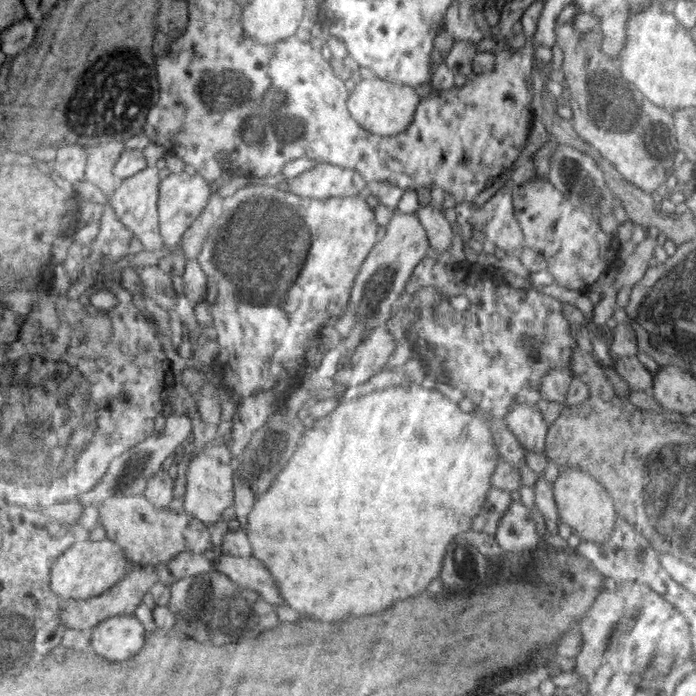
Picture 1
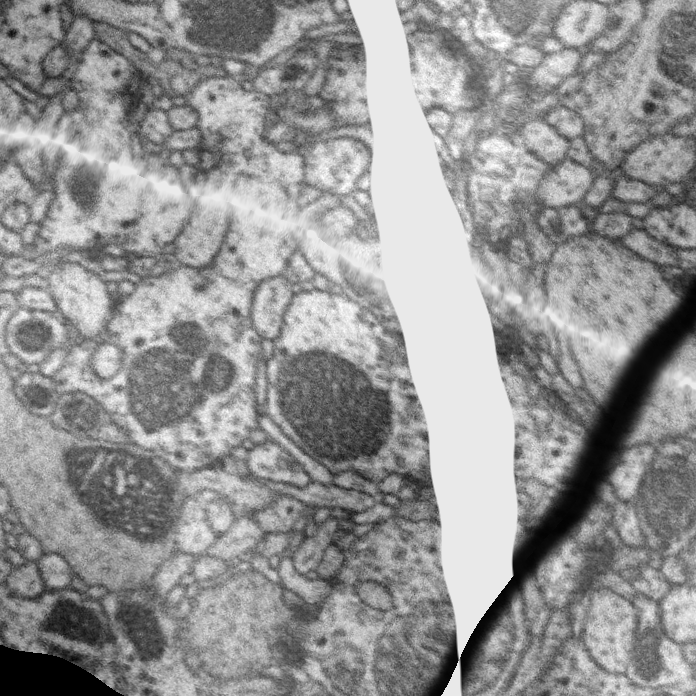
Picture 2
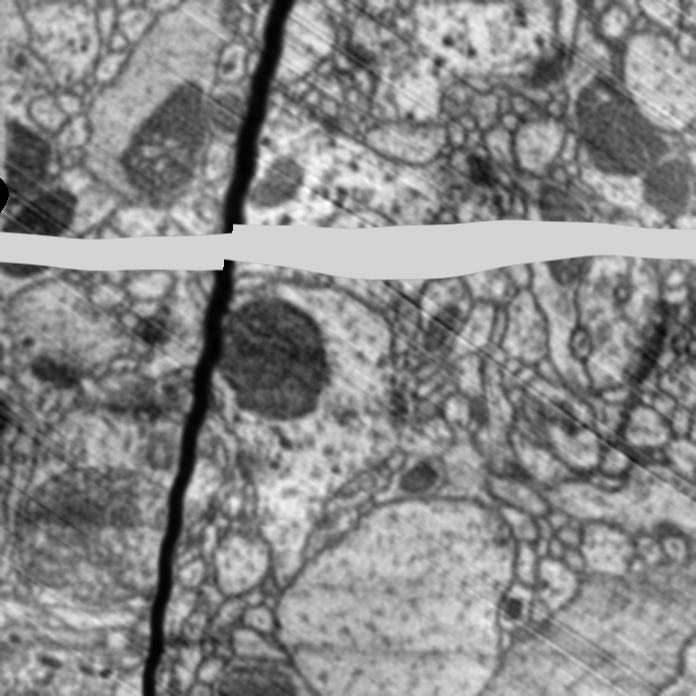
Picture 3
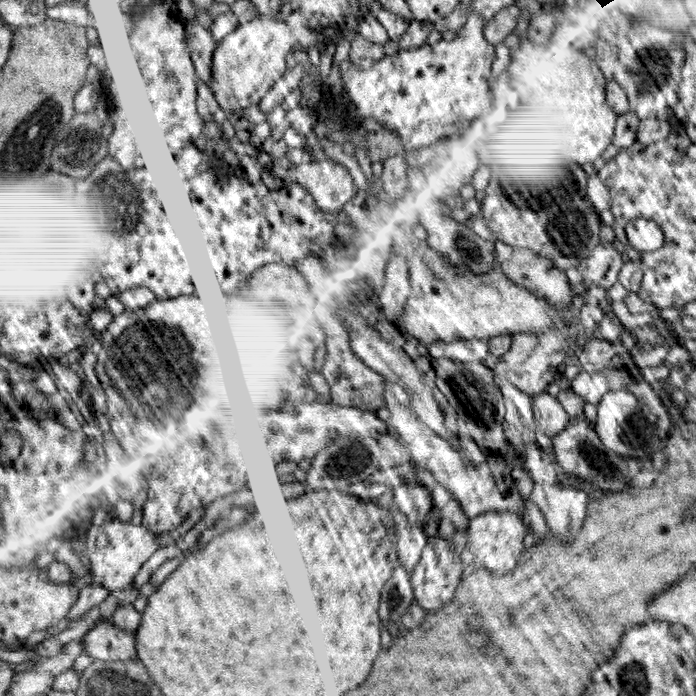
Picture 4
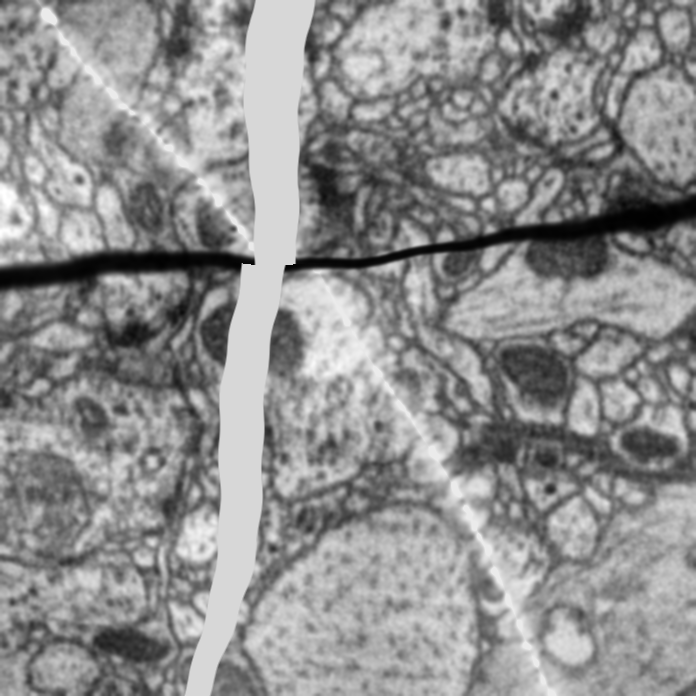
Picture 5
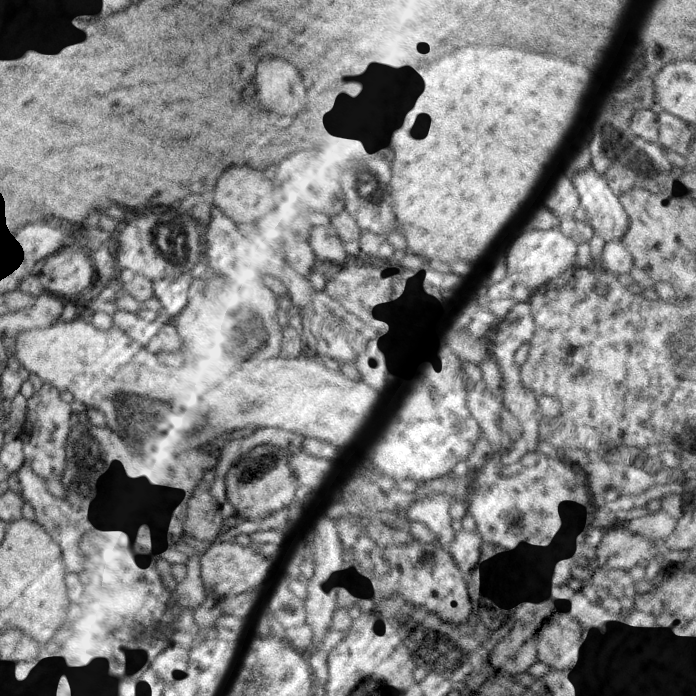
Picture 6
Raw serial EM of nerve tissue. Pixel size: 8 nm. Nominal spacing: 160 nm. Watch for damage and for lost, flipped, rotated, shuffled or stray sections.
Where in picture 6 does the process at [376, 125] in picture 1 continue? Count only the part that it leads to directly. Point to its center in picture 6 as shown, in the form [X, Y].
[228, 568]

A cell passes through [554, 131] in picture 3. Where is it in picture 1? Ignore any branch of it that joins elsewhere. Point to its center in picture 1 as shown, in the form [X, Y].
[266, 105]

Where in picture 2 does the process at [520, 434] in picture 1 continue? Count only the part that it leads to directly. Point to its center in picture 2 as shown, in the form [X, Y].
[567, 182]

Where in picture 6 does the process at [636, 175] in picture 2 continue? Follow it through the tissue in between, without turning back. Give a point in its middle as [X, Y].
[241, 192]

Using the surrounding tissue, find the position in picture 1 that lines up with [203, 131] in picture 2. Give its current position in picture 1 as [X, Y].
[482, 93]

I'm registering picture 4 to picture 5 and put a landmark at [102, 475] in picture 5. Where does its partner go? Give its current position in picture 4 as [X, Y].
[6, 501]

